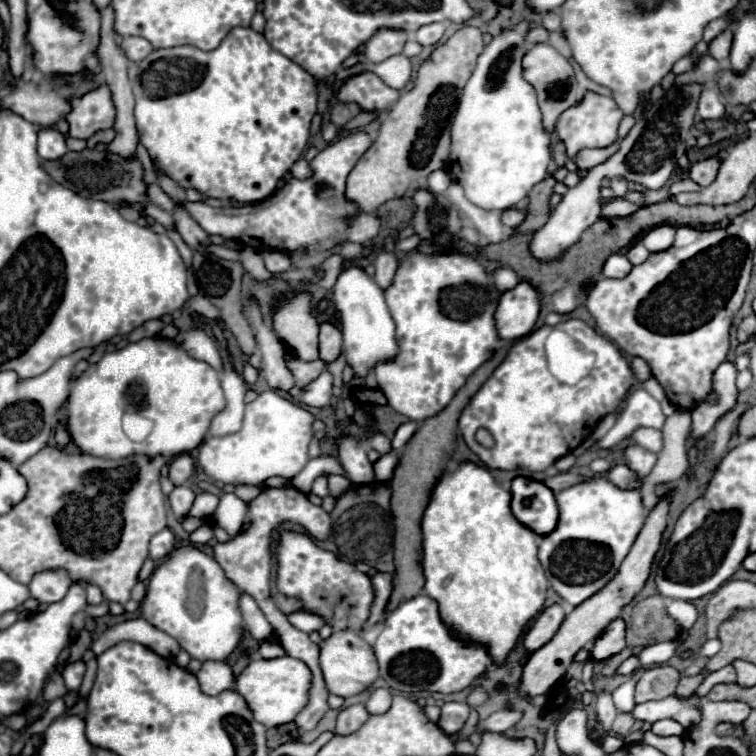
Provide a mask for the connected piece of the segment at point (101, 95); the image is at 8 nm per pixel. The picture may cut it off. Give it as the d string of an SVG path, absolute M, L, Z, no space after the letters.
M97 84L81 98L69 98L71 110L65 114L69 124L69 136L89 140L95 132L113 128L115 124L115 104L109 86Z

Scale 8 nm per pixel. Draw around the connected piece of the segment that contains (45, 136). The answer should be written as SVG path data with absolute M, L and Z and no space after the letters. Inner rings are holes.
M41 130L39 142L37 142L37 154L43 160L59 160L67 152L65 148L65 136L55 130Z

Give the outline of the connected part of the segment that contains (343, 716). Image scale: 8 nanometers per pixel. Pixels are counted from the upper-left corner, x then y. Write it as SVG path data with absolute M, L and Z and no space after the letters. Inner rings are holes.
M355 704L355 706L349 706L345 710L341 710L339 718L337 718L337 726L335 726L335 734L337 736L349 736L353 732L357 732L365 720L369 718L369 712L365 710L363 704Z

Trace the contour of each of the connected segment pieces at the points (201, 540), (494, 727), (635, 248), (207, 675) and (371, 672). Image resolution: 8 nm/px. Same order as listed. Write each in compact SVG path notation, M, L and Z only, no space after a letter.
M201 526L190 535L189 541L193 545L206 544L213 538L213 530L209 526Z
M499 710L495 714L491 714L489 718L485 718L483 722L477 724L477 732L493 732L493 734L503 734L507 732L513 724L517 724L517 720L521 718L521 712L517 710Z
M635 242L629 250L627 250L627 260L631 262L631 264L641 264L641 262L645 262L645 258L649 256L649 250L641 244L641 242Z
M207 660L197 672L197 680L205 694L219 694L221 690L233 688L233 670L225 660Z
M333 630L333 634L327 640L323 640L319 646L321 646L319 648L319 666L323 672L323 680L327 684L327 690L331 694L337 694L343 698L359 694L361 690L369 688L373 684L373 680L379 676L373 650L361 638L359 632L355 632L355 630Z

